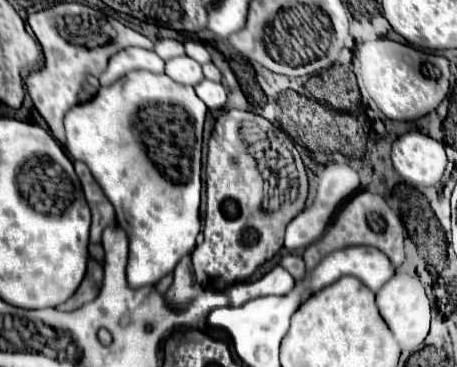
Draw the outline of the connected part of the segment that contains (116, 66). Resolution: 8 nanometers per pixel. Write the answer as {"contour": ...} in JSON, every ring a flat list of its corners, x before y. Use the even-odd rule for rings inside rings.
{"contour":[[144,48,120,50,108,62,106,72,100,76,100,84,102,86,114,84,116,80,120,80,120,76,124,76,124,74,128,74,132,70,150,70,150,72,162,74,164,72,164,60,156,52,144,50]]}

